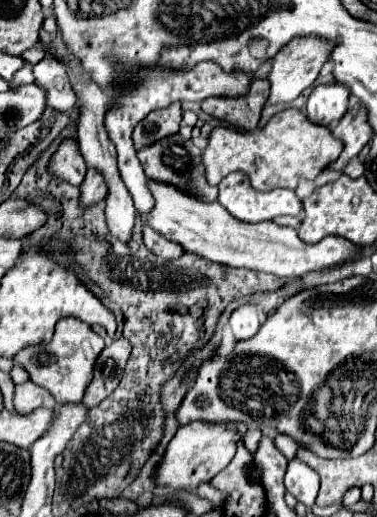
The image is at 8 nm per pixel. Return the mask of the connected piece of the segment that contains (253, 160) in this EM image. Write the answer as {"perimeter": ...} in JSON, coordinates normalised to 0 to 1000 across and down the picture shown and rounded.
{"perimeter":[[[759,211],[727,222],[695,250],[626,253],[610,246],[573,246],[557,257],[557,277],[541,288],[546,346],[557,358],[578,358],[605,335],[647,331],[679,369],[716,369],[732,362],[785,366],[796,350],[833,350],[854,331],[881,319],[912,280],[870,246],[828,238],[796,211]]]}

